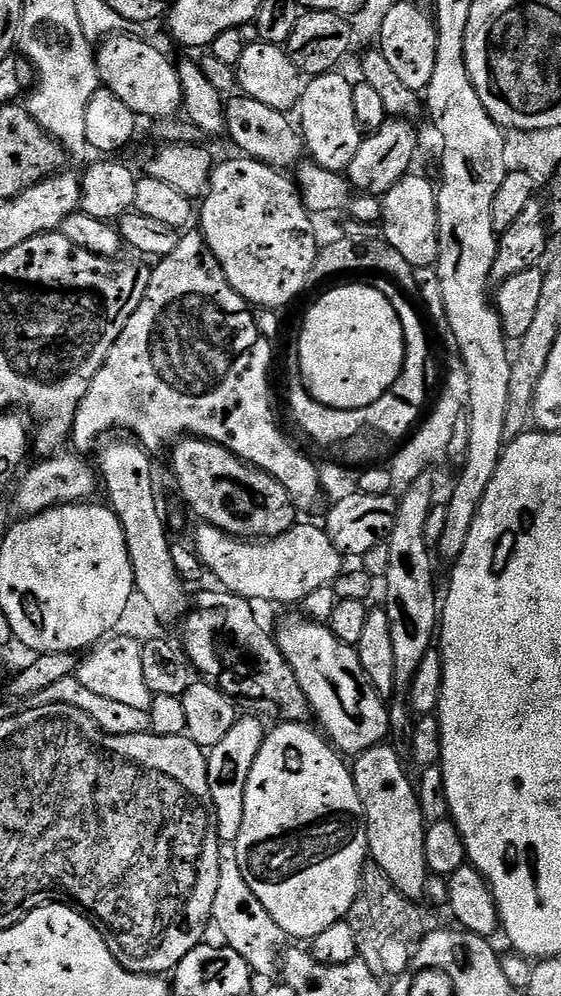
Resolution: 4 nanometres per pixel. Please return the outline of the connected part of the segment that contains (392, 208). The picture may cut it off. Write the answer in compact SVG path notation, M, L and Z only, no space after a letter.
M409 174L404 176L392 189L384 193L382 197L382 225L384 224L383 239L387 240L406 262L412 264L413 269L431 269L436 260L440 257L440 239L438 238L438 226L436 225L436 193L437 189L424 176Z

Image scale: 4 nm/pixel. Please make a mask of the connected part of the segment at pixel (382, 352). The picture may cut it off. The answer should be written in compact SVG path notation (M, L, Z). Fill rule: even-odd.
M345 282L327 289L324 296L304 316L298 341L301 354L301 374L309 394L318 402L338 410L358 410L370 406L391 393L404 365L404 331L392 301L383 291L360 282Z

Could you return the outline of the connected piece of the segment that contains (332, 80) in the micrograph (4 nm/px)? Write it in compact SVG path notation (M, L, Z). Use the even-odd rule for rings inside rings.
M339 71L313 76L303 85L298 113L298 131L304 141L307 155L315 164L331 172L347 173L362 139L362 131L354 112L353 81L339 76Z

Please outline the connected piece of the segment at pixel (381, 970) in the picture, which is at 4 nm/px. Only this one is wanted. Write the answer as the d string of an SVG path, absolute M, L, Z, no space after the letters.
M369 875L363 881L362 898L357 899L354 912L356 937L360 947L359 959L367 962L377 976L395 978L401 976L412 961L414 942L422 936L420 927L424 924L424 912L417 901L401 894L383 875L375 875Z

